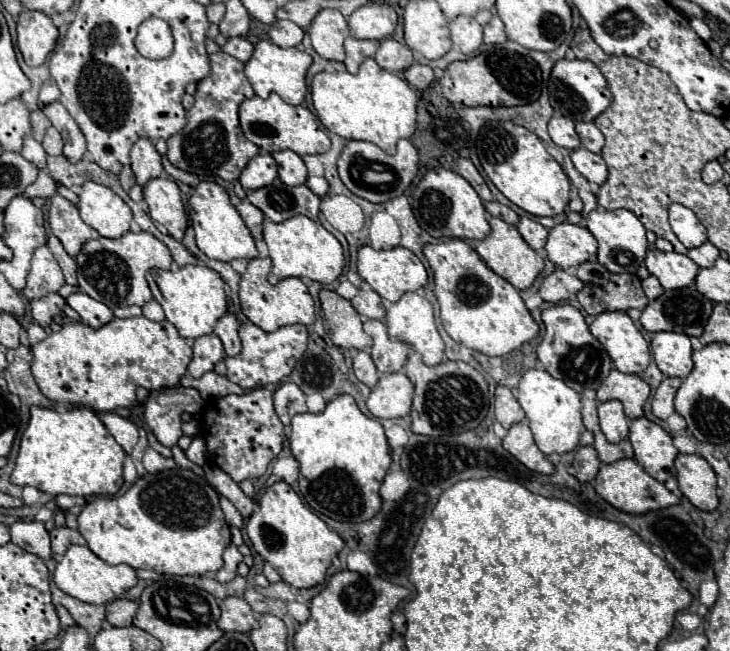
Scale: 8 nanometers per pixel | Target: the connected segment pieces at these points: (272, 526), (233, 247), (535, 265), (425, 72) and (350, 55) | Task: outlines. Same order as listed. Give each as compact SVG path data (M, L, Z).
M282 481L266 487L258 503L258 511L246 519L246 533L252 541L252 547L278 571L286 583L304 589L324 581L326 569L330 567L334 555L338 555L344 547L340 535L328 529L318 515L302 505L296 491Z
M202 181L188 199L188 215L194 227L196 243L200 251L216 261L232 261L232 259L254 259L258 257L254 239L244 225L240 213L230 203L226 189L214 181Z
M488 217L488 223L490 223L492 231L488 233L488 237L484 237L478 243L476 253L496 275L500 275L508 283L512 283L516 289L528 289L534 283L534 279L540 275L540 271L544 269L544 259L522 239L522 235L518 233L518 229L514 225L508 225L496 217Z
M414 63L412 67L408 67L408 69L404 71L404 79L406 79L412 87L416 87L416 89L426 89L426 87L432 83L434 73L432 73L432 69L430 69L428 65Z
M348 37L346 43L344 43L344 49L346 49L346 69L348 73L356 75L362 61L368 59L368 57L374 57L376 49L378 49L378 41L360 41L360 39L354 39L354 37Z

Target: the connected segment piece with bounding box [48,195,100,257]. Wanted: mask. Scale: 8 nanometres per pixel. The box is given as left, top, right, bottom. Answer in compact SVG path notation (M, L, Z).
M60 195L50 197L48 223L52 227L52 233L60 239L60 243L64 245L64 249L70 257L76 257L86 241L100 237L100 233L96 229L88 227L82 221L78 207Z

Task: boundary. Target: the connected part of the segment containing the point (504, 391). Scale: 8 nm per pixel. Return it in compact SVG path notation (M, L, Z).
M496 387L496 419L504 429L524 419L524 411L508 387Z

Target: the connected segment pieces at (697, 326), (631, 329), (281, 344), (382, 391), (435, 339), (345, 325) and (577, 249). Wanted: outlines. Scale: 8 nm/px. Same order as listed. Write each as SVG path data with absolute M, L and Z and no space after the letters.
M694 285L664 291L642 311L640 323L646 331L676 331L698 337L712 313L714 303L700 295Z
M624 311L600 313L590 323L590 333L604 345L612 363L622 373L640 375L650 363L650 349L638 327Z
M244 323L240 327L242 351L236 357L226 357L224 363L228 367L228 379L240 385L242 389L266 387L270 383L280 383L284 377L290 375L296 361L304 355L308 345L308 331L304 325L286 325L274 333L266 333L254 323Z
M404 373L382 375L372 389L366 405L368 411L378 419L406 417L412 407L412 393L414 385Z
M404 293L400 297L400 301L396 301L396 303L392 303L388 307L388 311L386 311L386 325L388 325L388 335L392 339L408 343L408 347L410 347L408 357L412 353L420 353L426 365L438 365L438 363L444 361L444 341L442 341L442 337L440 337L440 333L436 329L432 303L426 297L420 297L416 293Z
M330 289L320 291L324 323L332 343L340 349L370 349L372 339L364 333L360 315L348 299L342 299Z
M560 223L548 233L546 255L560 269L578 267L596 257L596 239L584 225Z

